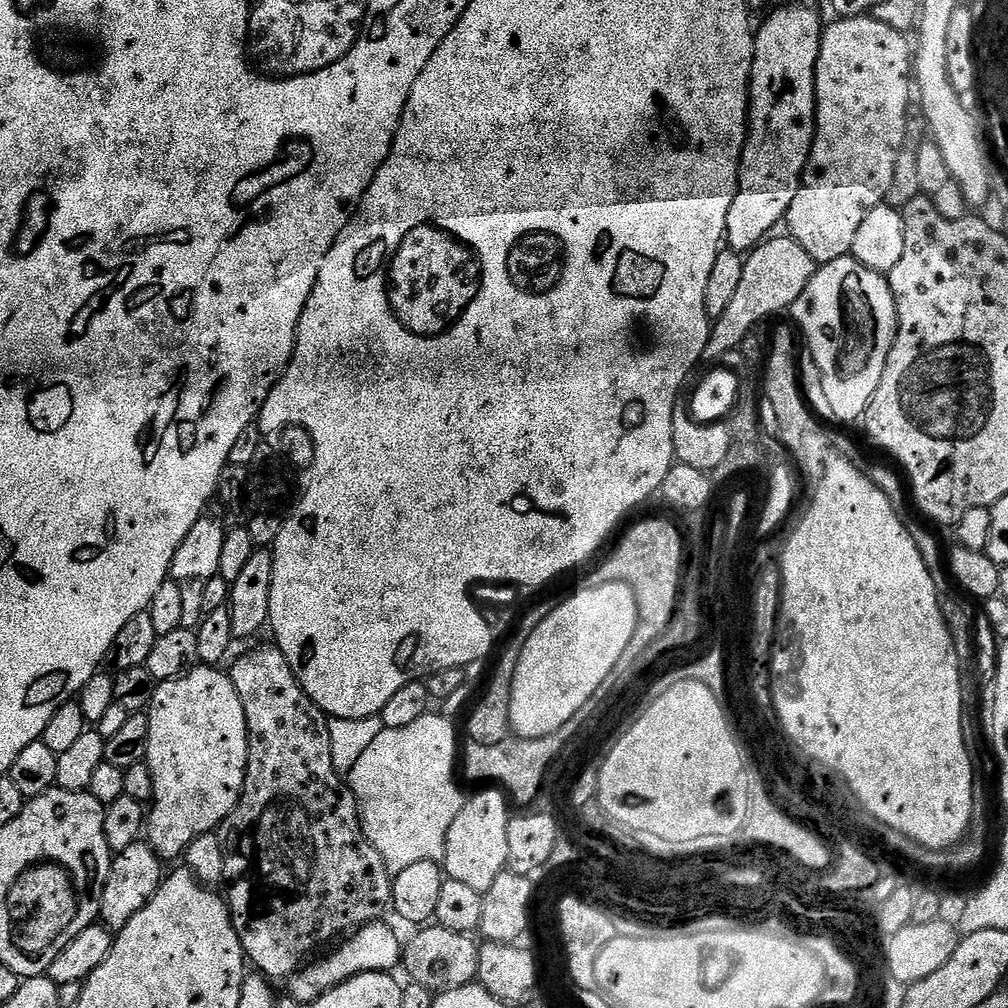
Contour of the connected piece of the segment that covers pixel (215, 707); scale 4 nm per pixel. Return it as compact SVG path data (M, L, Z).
M197 666L177 680L159 681L152 705L146 709L150 722L146 763L154 778L154 794L146 816L146 840L164 862L175 856L183 857L194 838L216 832L244 793L248 769L246 714L242 710L242 698L238 698L238 690L232 685L231 675L220 670L216 666Z

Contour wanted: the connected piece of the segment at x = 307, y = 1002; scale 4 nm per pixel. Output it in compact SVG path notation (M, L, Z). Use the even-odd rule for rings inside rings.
M384 922L368 924L365 928L358 929L336 947L331 949L333 952L329 956L321 955L319 958L313 959L311 963L290 977L286 987L288 987L287 995L291 999L297 1000L302 1006L311 1006L315 1000L322 998L322 994L334 990L334 986L346 982L358 974L391 973L392 967L395 964L397 967L402 960L402 940L399 940L395 930L387 928ZM340 946L341 948L336 948Z

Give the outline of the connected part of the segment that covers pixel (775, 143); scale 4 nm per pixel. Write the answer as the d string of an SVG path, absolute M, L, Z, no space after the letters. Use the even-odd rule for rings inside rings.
M784 4L767 13L764 25L754 32L752 83L748 90L748 136L740 155L740 181L726 218L726 244L731 251L747 254L777 231L776 223L788 215L790 202L800 185L816 133L816 63L820 53L822 23L808 4Z

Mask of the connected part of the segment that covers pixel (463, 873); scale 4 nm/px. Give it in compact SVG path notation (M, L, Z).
M484 790L465 803L464 809L454 818L446 834L444 859L442 867L447 879L463 882L481 894L494 886L494 878L506 871L508 855L506 854L506 830L510 819L509 801L500 790Z

